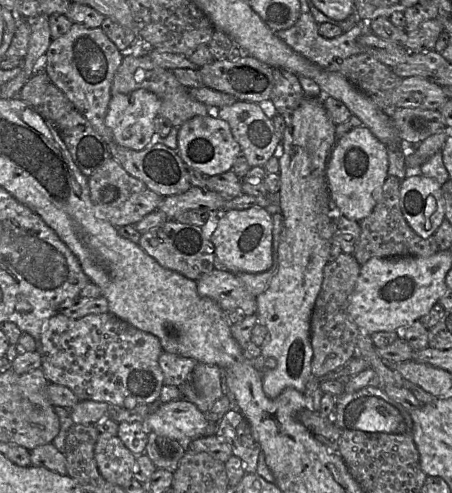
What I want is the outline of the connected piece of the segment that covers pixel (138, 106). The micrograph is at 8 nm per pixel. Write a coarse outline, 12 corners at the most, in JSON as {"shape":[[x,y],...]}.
{"shape":[[146,89],[110,100],[105,124],[139,151],[156,137],[160,98]]}

